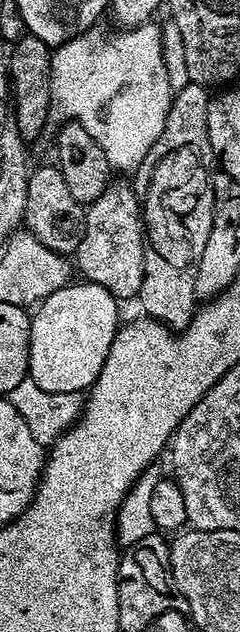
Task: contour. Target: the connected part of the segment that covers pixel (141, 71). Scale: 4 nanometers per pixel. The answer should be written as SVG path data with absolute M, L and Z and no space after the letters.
M146 22L117 30L121 32L114 36L104 36L97 31L84 32L82 36L71 38L52 49L51 112L61 122L77 120L79 126L83 126L83 130L87 130L87 134L99 142L99 150L107 154L107 162L114 173L133 174L143 158L147 158L151 146L159 142L159 134L163 134L163 126L173 101L174 90L168 82L161 30L156 23Z

